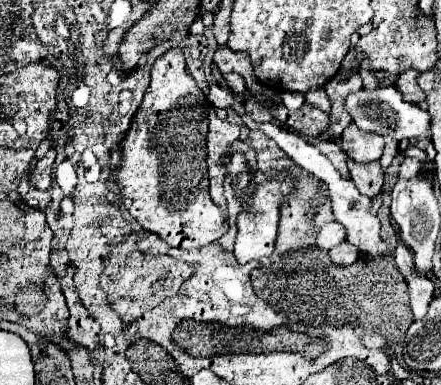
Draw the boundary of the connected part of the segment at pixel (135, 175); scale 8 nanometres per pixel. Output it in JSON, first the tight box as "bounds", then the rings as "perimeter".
{"bounds":[115,49,227,249],"perimeter":[[[169,49],[151,69],[151,85],[145,91],[143,103],[133,115],[131,127],[123,139],[123,155],[115,173],[115,183],[121,193],[121,201],[131,217],[149,233],[157,233],[163,241],[179,249],[205,247],[223,237],[227,215],[209,197],[209,173],[207,173],[207,113],[209,101],[195,85],[193,77],[185,69],[185,57],[181,49]]]}

